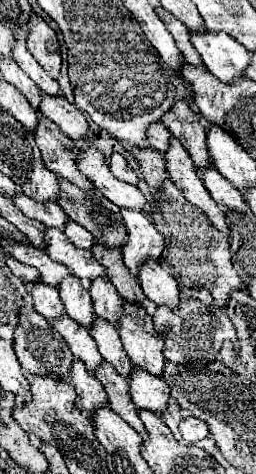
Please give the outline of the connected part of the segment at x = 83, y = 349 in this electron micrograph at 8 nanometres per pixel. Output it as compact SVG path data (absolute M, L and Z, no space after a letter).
M67 315L55 319L51 325L55 327L55 331L59 331L63 335L67 345L71 347L71 353L87 365L89 373L93 373L97 369L99 361L103 361L103 357L99 355L97 345L93 341L93 337L89 335L89 331L83 329L83 325L79 325L77 321L71 321Z

